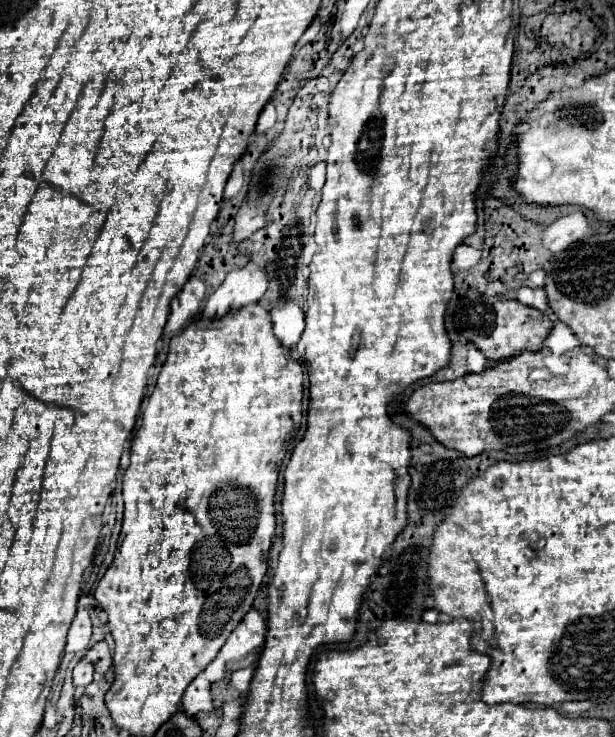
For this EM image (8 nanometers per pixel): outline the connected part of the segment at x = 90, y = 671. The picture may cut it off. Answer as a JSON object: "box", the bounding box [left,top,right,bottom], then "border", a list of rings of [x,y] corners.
{"box":[74,661,94,689],"border":[[[80,661],[76,667],[74,667],[74,687],[78,689],[84,689],[90,681],[92,681],[92,675],[94,675],[94,667],[90,661]]]}

